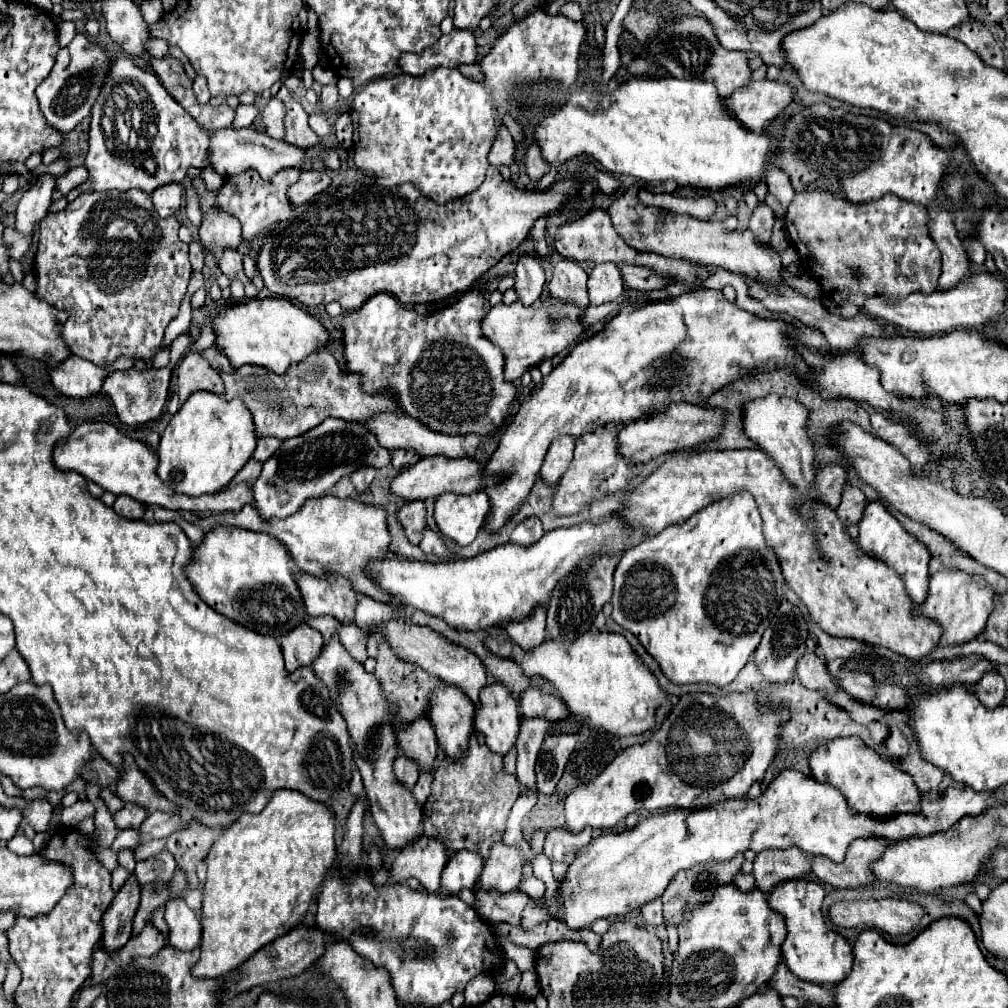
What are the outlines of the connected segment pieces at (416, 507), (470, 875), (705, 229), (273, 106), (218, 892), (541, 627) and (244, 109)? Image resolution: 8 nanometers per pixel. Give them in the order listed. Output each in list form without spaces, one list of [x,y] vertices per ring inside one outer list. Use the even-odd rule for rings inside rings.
[[[409,502],[397,510],[397,522],[403,526],[405,536],[411,544],[419,544],[421,532],[425,528],[425,504],[423,502]]]
[[[457,852],[449,858],[441,874],[441,890],[447,894],[457,894],[463,888],[473,888],[483,868],[483,858],[473,852]]]
[[[629,186],[611,206],[609,206],[609,216],[615,224],[615,230],[619,232],[619,236],[623,236],[623,240],[641,252],[655,252],[667,258],[685,258],[685,260],[693,260],[697,264],[707,264],[707,266],[721,266],[729,272],[735,272],[739,276],[751,278],[751,280],[759,280],[761,284],[767,284],[767,288],[783,288],[785,286],[785,278],[781,274],[783,262],[781,258],[769,248],[769,244],[761,244],[749,230],[745,232],[725,232],[723,224],[717,220],[709,220],[709,222],[701,222],[689,216],[677,216],[677,214],[669,214],[667,226],[663,230],[655,230],[655,218],[659,212],[659,208],[651,208],[645,206],[637,200],[637,192],[639,186]],[[641,220],[643,226],[641,228],[633,228],[631,222]]]
[[[271,98],[269,104],[265,106],[265,110],[261,112],[261,130],[265,130],[267,136],[273,138],[283,138],[283,116],[285,116],[285,108],[277,98]]]
[[[273,792],[263,812],[243,814],[235,824],[231,824],[231,828],[223,832],[205,860],[207,880],[201,910],[201,958],[191,970],[193,976],[223,978],[249,960],[259,948],[271,944],[271,940],[277,940],[303,922],[309,910],[307,906],[337,864],[335,822],[335,812],[325,804],[307,800],[307,796],[299,792]]]
[[[535,608],[535,612],[523,622],[511,622],[505,628],[505,636],[509,642],[521,646],[523,650],[531,650],[545,640],[545,608]]]
[[[239,106],[237,108],[237,112],[235,112],[235,120],[233,120],[233,124],[229,126],[229,128],[241,128],[241,126],[251,126],[253,124],[253,120],[257,118],[257,108],[255,106]]]

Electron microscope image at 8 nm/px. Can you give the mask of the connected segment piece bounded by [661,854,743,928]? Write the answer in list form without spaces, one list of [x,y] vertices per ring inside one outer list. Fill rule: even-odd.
[[[737,854],[733,860],[727,860],[727,862],[707,862],[707,864],[697,864],[695,868],[689,868],[689,870],[683,870],[679,872],[671,884],[667,886],[665,894],[661,896],[663,900],[663,920],[665,924],[671,924],[671,926],[679,926],[683,920],[689,920],[691,918],[691,908],[699,906],[699,904],[707,904],[713,896],[715,896],[715,890],[727,882],[733,880],[733,876],[739,872],[743,864],[743,854]]]

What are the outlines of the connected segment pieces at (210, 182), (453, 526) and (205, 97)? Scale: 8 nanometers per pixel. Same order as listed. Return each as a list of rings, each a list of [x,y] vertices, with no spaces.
[[[209,165],[201,170],[201,178],[205,180],[205,184],[207,184],[209,190],[217,190],[217,188],[221,188],[221,184],[223,184],[223,176],[217,176],[217,172]]]
[[[483,490],[469,496],[465,494],[443,494],[435,500],[433,518],[447,538],[459,546],[469,546],[481,530],[489,514],[489,498]]]
[[[197,76],[195,78],[195,82],[193,82],[193,92],[195,92],[195,96],[197,96],[197,100],[201,102],[201,104],[207,104],[209,102],[209,88],[207,88],[207,82],[203,80],[203,76]]]

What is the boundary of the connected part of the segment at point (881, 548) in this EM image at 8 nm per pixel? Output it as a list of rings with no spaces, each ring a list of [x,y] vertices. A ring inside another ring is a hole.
[[[869,502],[857,526],[859,526],[857,546],[863,552],[883,560],[889,568],[893,568],[899,574],[899,578],[905,582],[905,590],[911,602],[921,604],[927,598],[927,590],[929,590],[929,570],[927,570],[929,560],[931,560],[929,550],[919,540],[915,540],[911,534],[907,534],[881,502]]]

